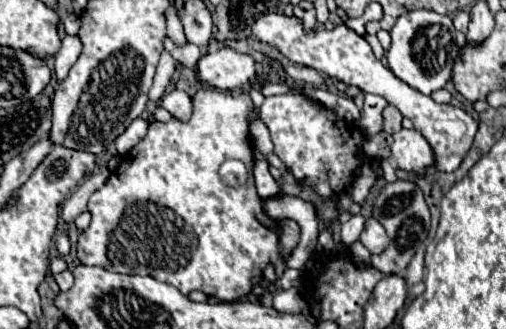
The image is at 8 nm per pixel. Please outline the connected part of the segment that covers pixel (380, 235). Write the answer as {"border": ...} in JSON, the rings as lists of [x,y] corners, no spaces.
{"border":[[[369,217],[369,219],[367,219],[365,229],[363,229],[359,241],[361,241],[371,253],[381,253],[381,251],[385,251],[385,247],[389,245],[387,231],[383,229],[383,225],[379,225],[379,221],[375,221],[375,217]]]}

